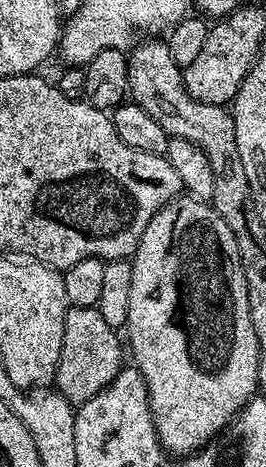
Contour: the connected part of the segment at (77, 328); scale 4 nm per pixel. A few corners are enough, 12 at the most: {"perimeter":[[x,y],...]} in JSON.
{"perimeter":[[70,306],[53,385],[75,407],[124,368],[95,307]]}

